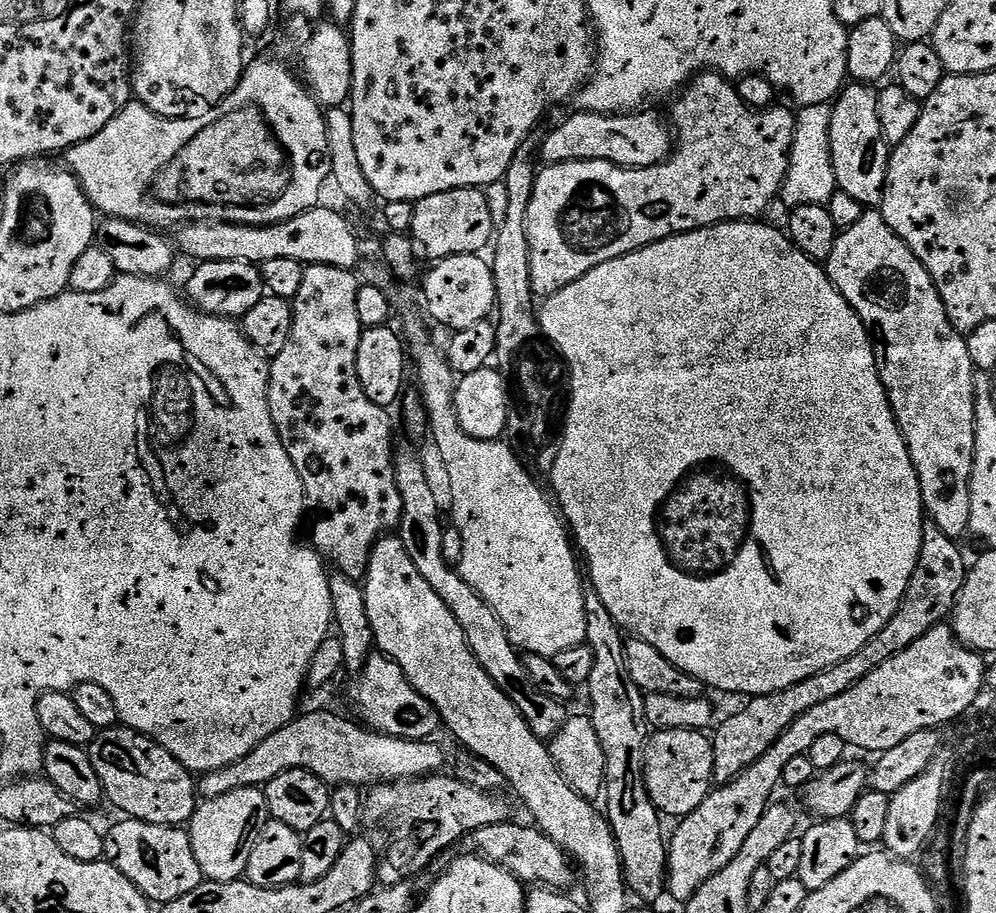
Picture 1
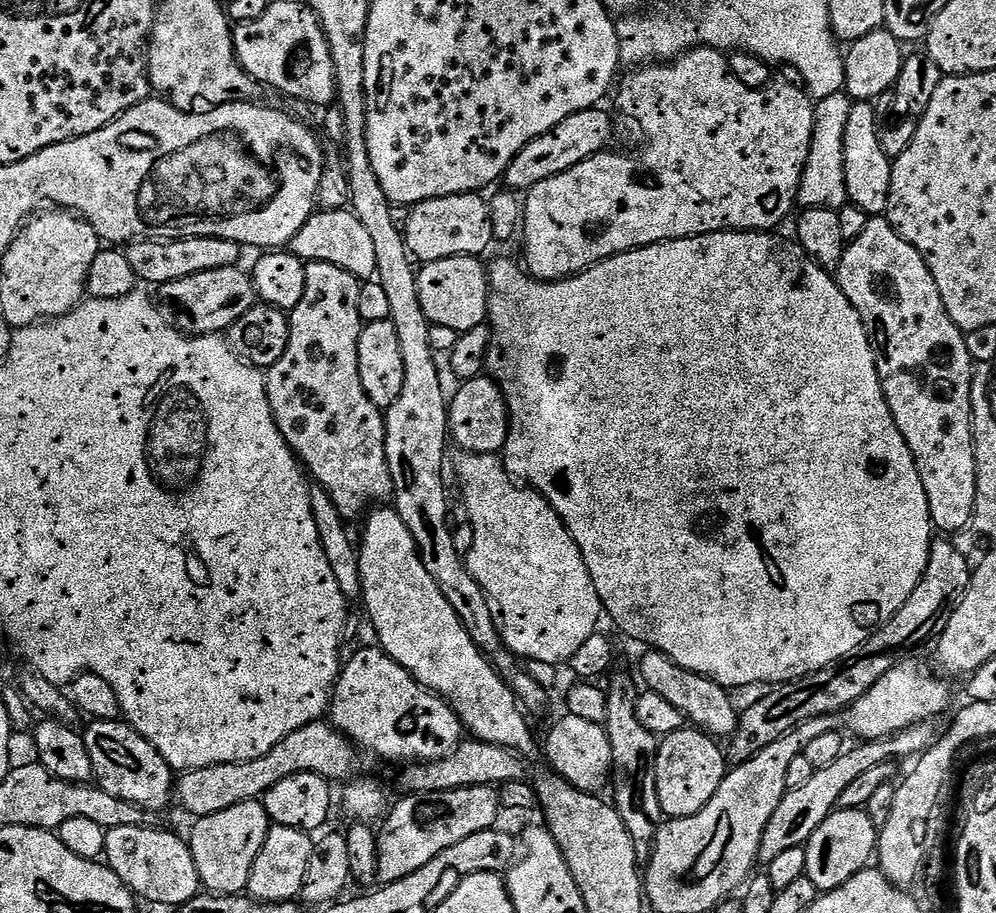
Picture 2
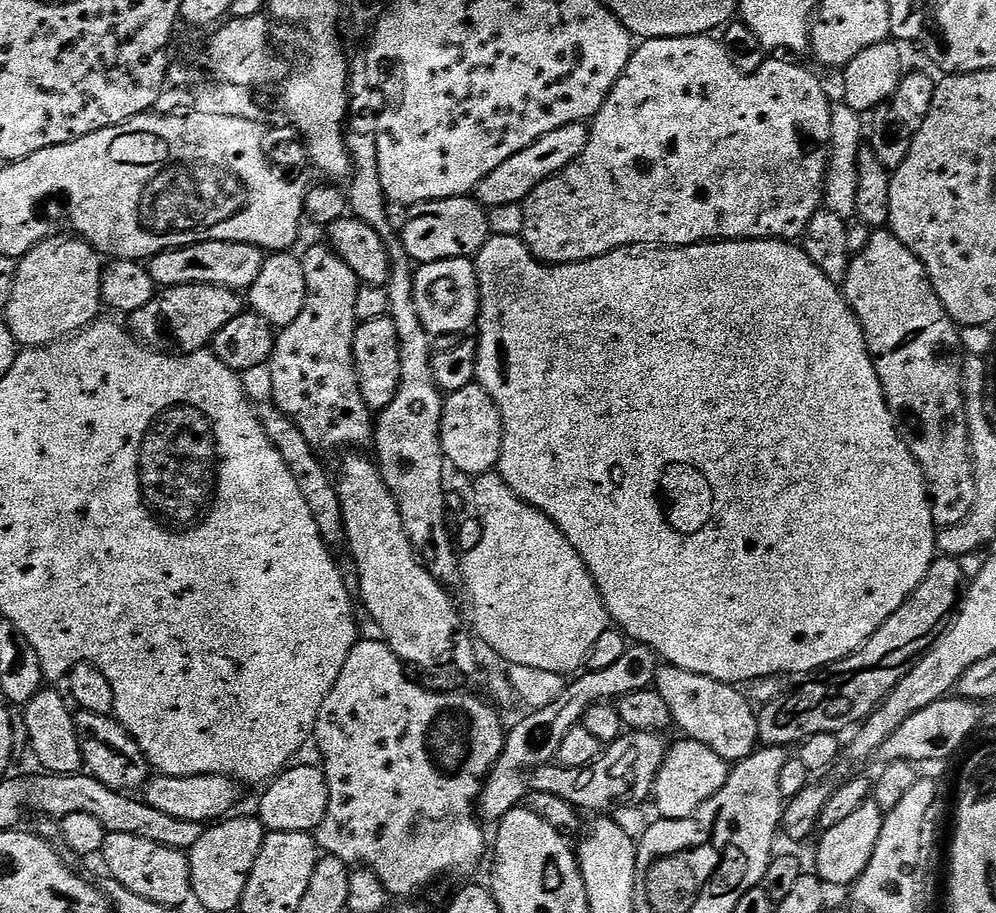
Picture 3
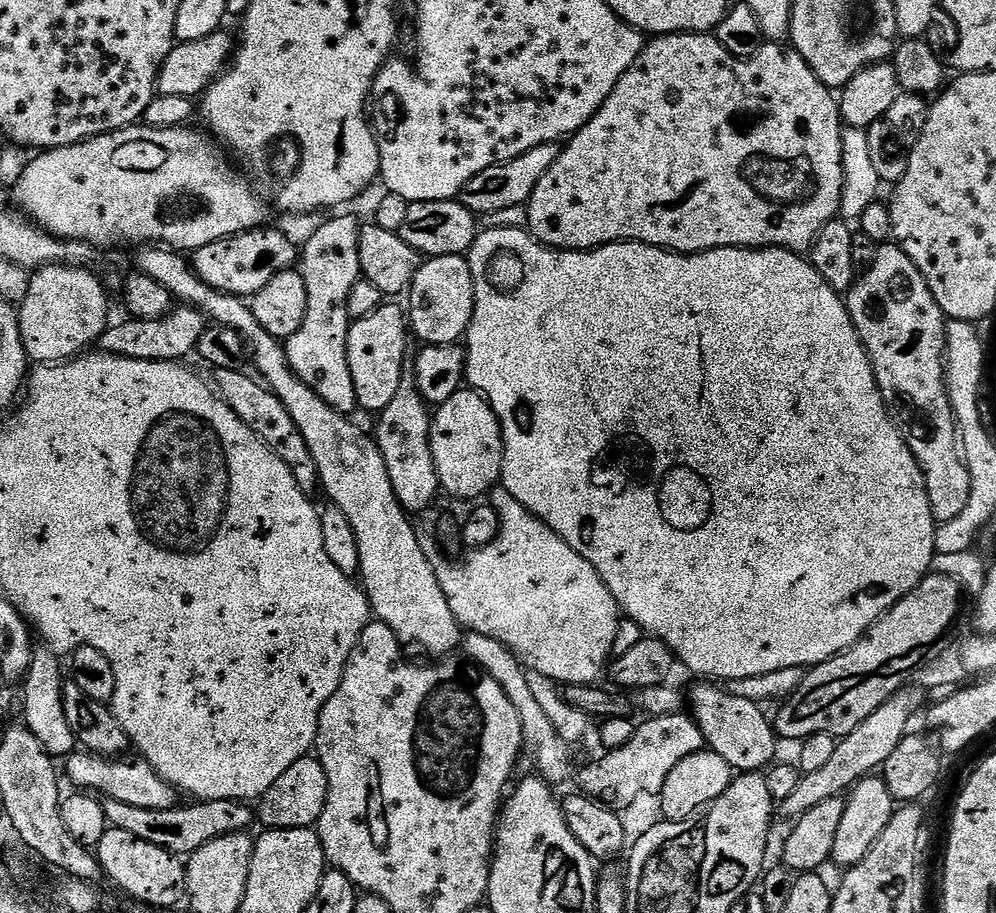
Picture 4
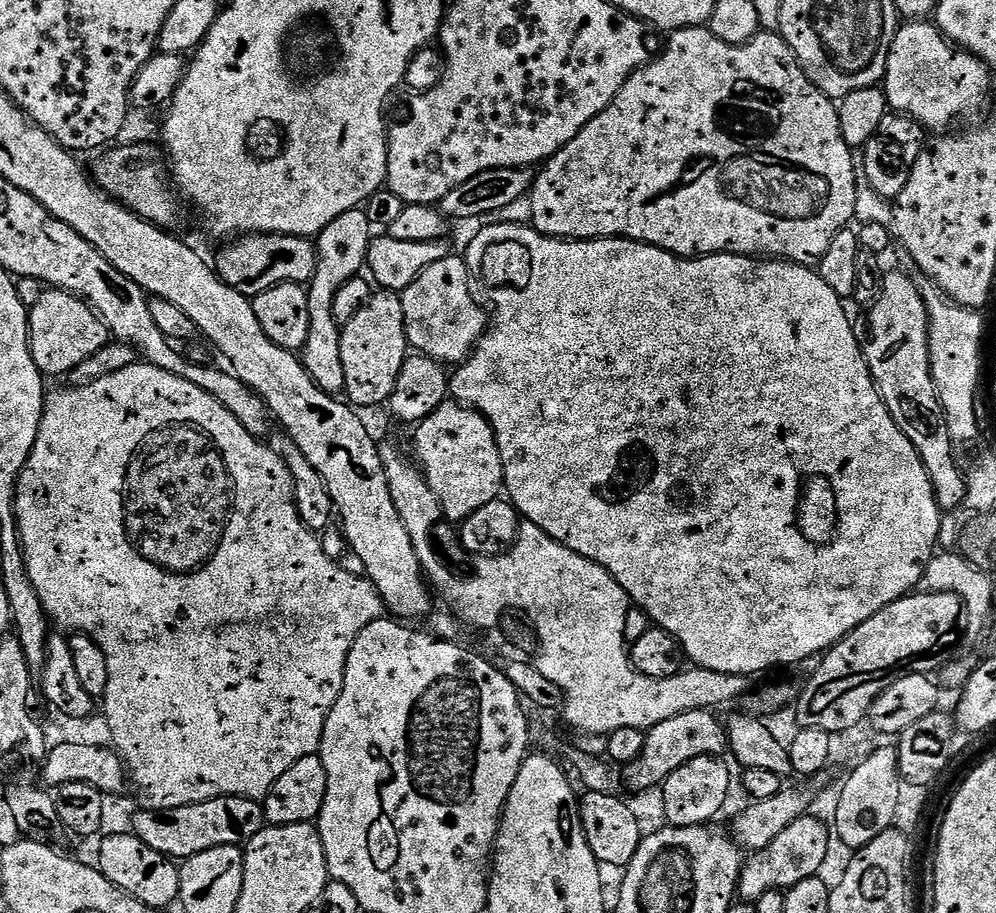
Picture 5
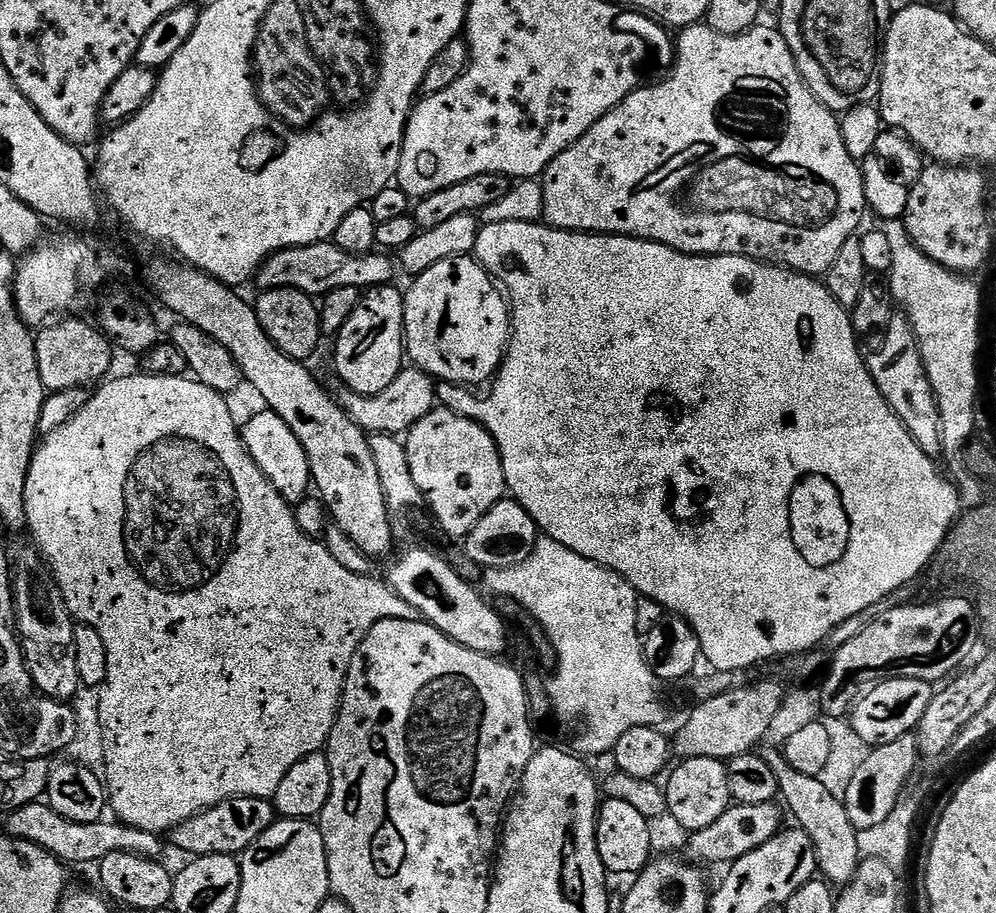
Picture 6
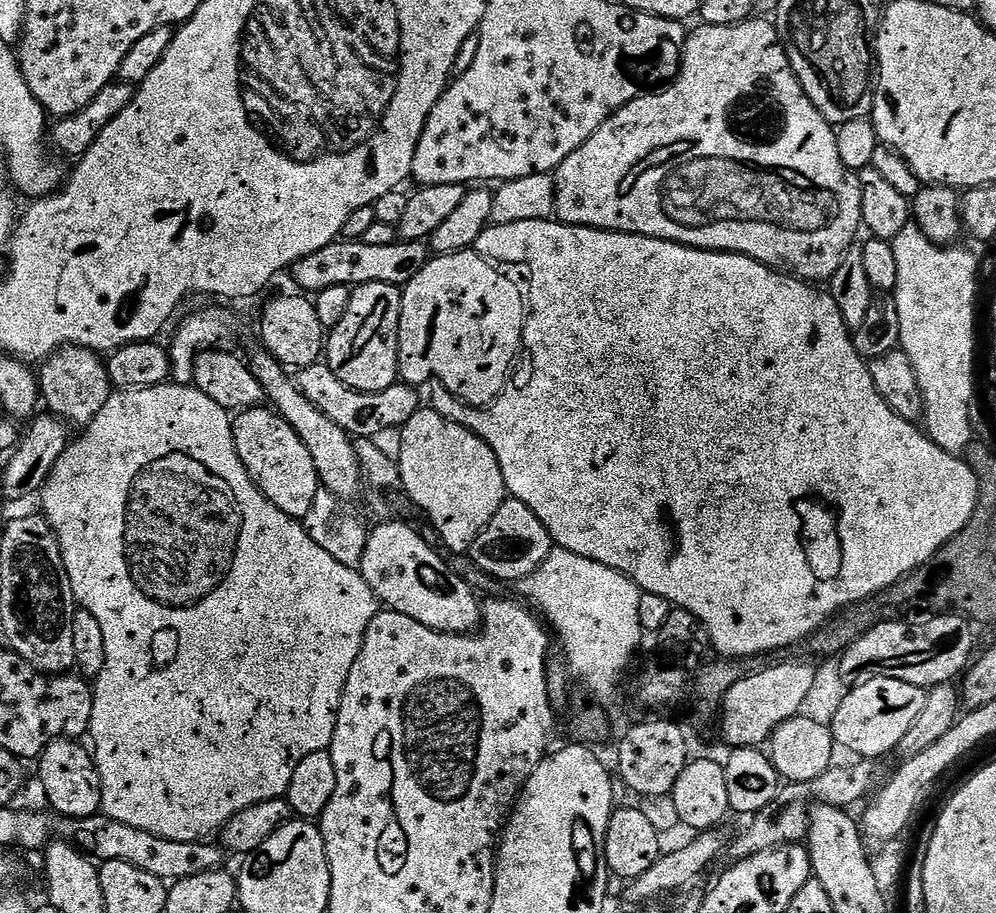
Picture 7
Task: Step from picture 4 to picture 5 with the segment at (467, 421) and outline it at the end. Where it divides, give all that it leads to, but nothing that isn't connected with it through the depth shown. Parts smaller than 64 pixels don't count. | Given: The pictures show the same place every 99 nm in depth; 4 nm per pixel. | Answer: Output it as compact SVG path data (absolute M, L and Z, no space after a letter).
M445 402L415 425L414 432L419 467L441 503L445 521L463 522L486 502L501 499L505 491L504 467L496 436L483 414L459 402Z

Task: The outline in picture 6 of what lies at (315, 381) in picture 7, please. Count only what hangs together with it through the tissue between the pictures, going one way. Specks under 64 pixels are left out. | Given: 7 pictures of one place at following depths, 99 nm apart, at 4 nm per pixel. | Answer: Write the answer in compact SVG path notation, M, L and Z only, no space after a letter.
M405 366L400 369L398 378L394 378L394 382L390 382L390 386L382 390L382 394L359 396L356 392L344 390L338 396L338 403L365 433L399 437L409 432L419 420L426 418L426 414L437 407L436 386L437 381L427 372L415 366Z

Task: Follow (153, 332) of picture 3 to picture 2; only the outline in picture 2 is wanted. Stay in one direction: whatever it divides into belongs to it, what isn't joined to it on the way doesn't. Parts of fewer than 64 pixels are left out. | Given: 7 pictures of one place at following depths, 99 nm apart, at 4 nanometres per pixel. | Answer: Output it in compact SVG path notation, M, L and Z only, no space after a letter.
M226 266L204 270L202 274L190 274L190 278L178 278L178 282L159 285L159 303L170 313L172 323L185 334L210 336L227 333L232 324L258 304L251 275L242 269L240 266Z

